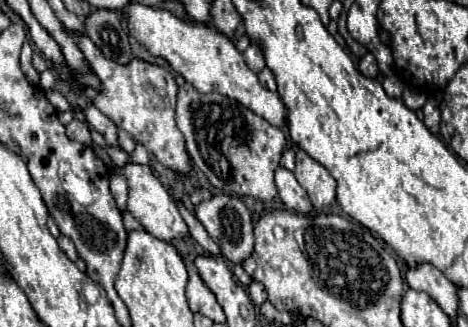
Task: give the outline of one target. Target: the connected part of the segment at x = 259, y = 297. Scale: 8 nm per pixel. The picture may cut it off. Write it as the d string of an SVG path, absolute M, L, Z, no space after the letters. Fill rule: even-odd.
M255 279L251 281L251 285L247 287L247 293L249 293L249 297L251 297L251 301L259 307L261 303L265 303L267 301L267 293L265 293L265 287L261 285L261 283L257 283Z

